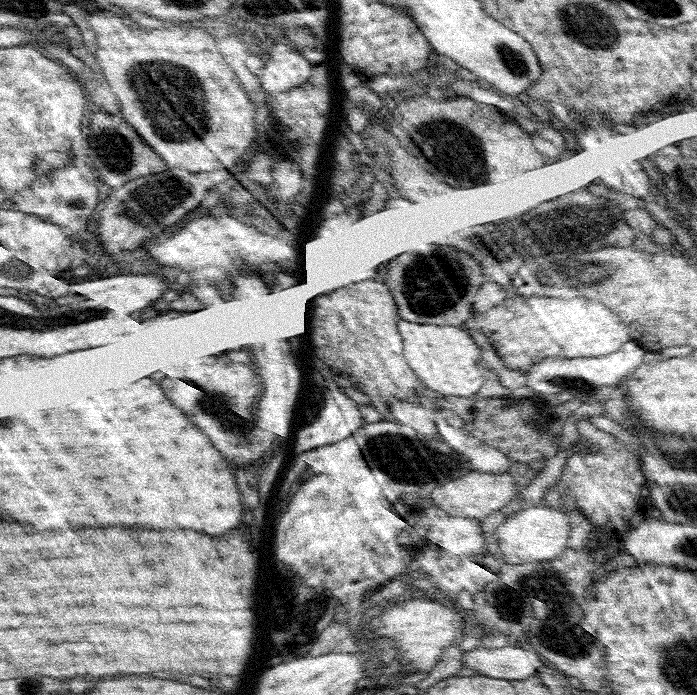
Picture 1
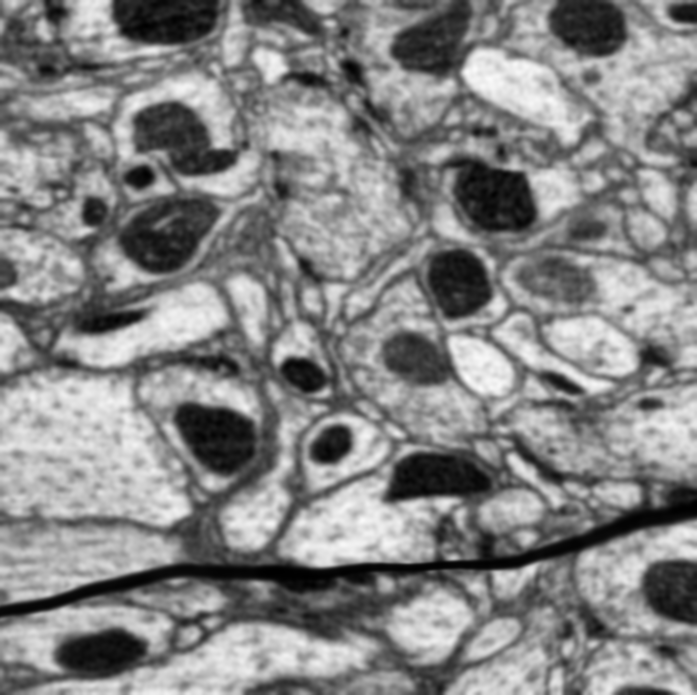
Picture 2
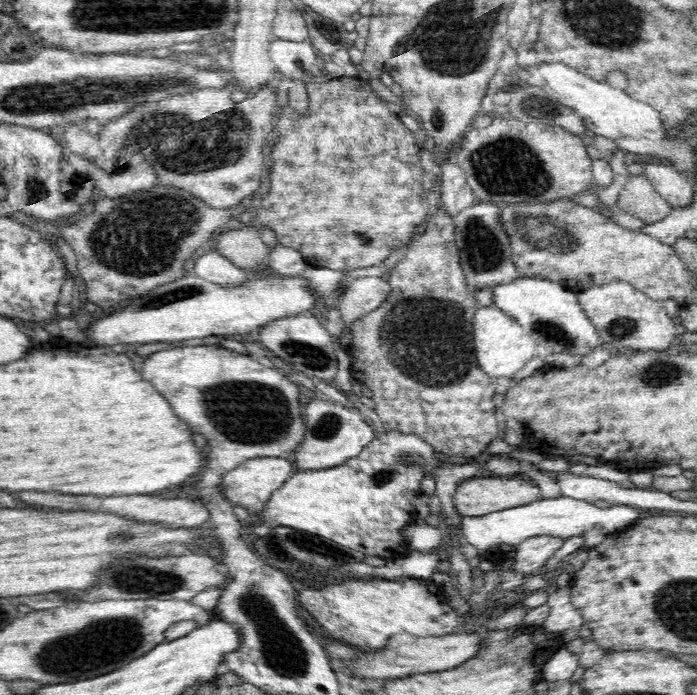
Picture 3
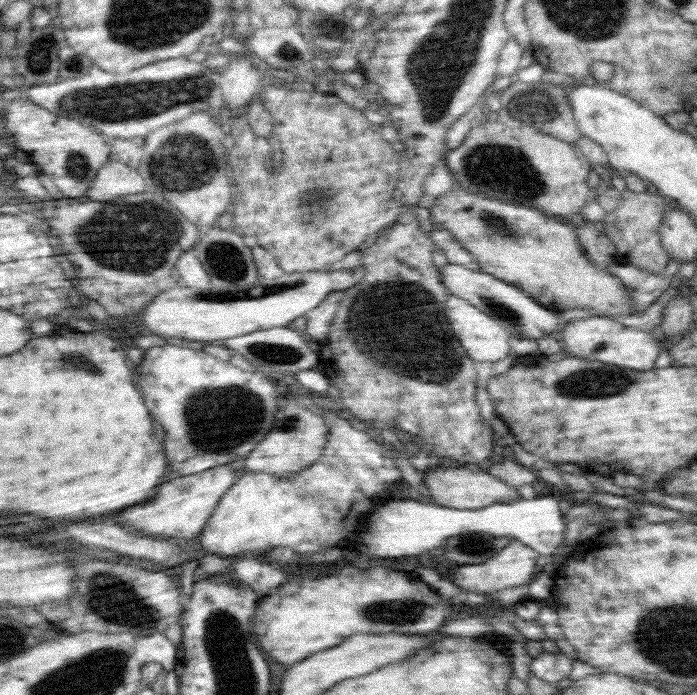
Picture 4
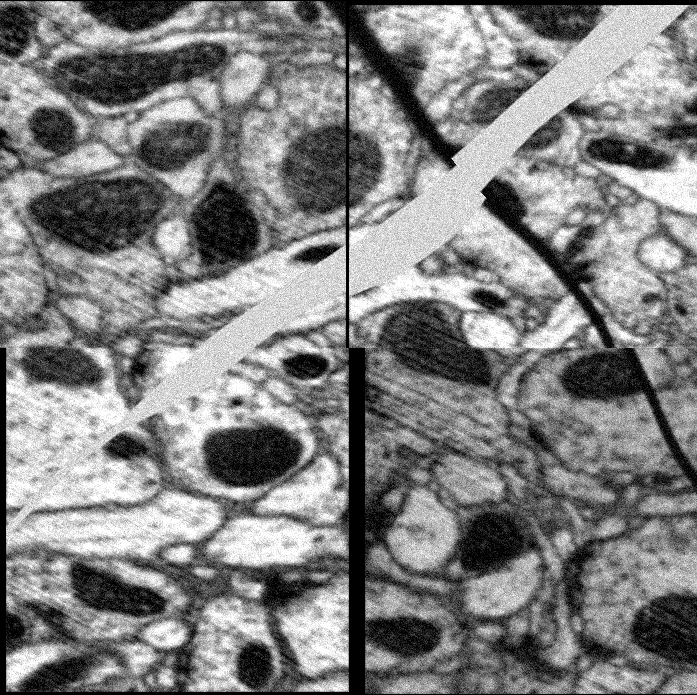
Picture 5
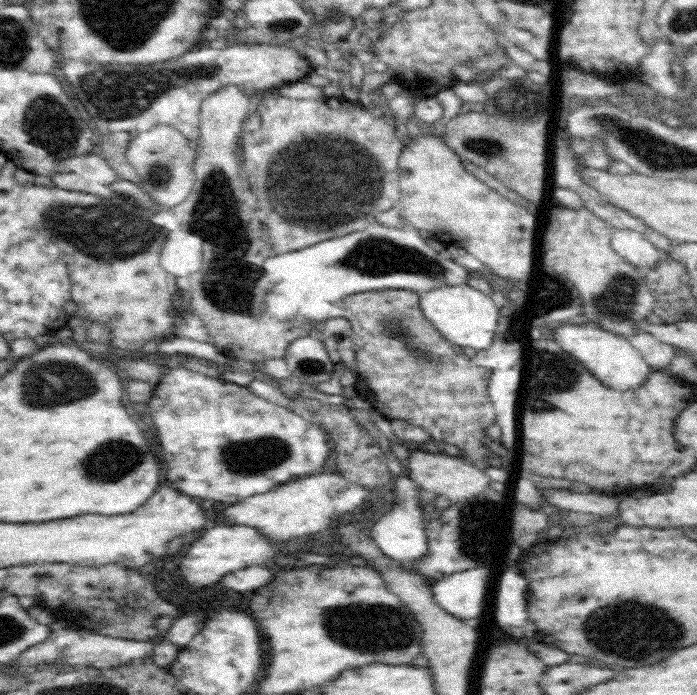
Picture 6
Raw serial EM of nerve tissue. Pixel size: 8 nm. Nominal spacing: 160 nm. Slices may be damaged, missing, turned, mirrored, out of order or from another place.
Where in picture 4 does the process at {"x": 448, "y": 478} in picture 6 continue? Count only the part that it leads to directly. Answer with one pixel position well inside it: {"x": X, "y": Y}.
{"x": 457, "y": 487}

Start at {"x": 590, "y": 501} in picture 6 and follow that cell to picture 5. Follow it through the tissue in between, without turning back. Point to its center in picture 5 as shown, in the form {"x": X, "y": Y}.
{"x": 560, "y": 479}

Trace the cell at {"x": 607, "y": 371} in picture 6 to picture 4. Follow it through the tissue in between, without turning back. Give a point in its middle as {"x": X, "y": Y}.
{"x": 599, "y": 340}

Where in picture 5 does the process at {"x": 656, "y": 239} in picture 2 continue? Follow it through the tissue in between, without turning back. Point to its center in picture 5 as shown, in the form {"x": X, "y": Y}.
{"x": 607, "y": 253}

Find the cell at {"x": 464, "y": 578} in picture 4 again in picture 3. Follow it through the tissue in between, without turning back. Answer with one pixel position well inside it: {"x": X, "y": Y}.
{"x": 535, "y": 552}

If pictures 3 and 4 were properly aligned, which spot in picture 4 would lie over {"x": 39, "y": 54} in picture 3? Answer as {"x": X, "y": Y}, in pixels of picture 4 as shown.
{"x": 90, "y": 68}

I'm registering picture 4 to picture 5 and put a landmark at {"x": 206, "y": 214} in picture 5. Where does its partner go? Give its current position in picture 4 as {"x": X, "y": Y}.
{"x": 205, "y": 241}

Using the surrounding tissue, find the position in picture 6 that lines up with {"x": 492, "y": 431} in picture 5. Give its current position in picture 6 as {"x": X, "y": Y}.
{"x": 493, "y": 441}

